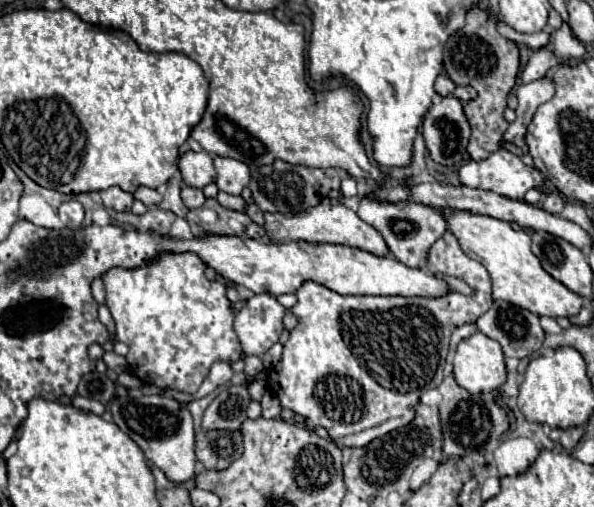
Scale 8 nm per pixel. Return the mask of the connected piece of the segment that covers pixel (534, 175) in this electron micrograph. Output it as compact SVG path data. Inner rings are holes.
M505 148L493 152L489 158L485 158L483 162L475 162L475 160L469 160L467 164L463 164L459 168L459 180L461 184L469 186L469 188L481 188L481 190L491 190L499 196L505 196L505 198L513 198L513 200L521 200L525 196L527 190L531 188L541 188L543 186L543 176L537 168L531 168L527 164L521 162L519 156L507 152Z

